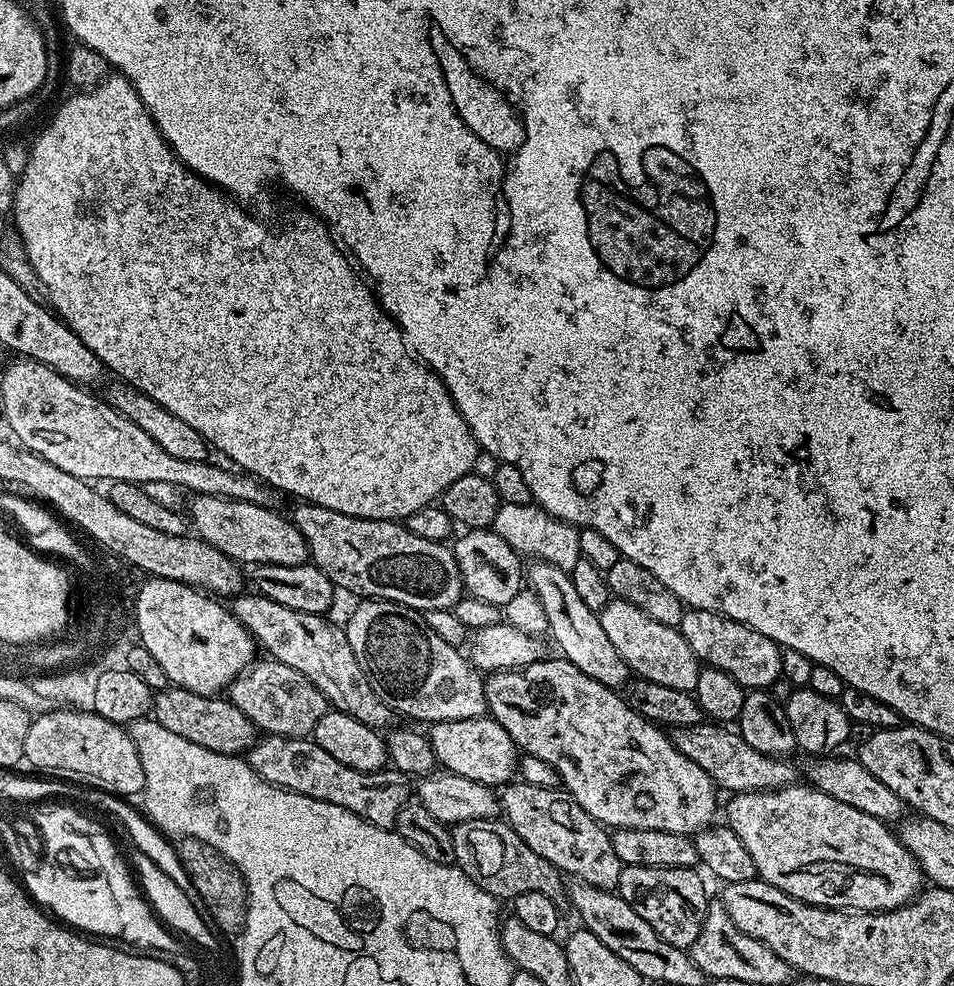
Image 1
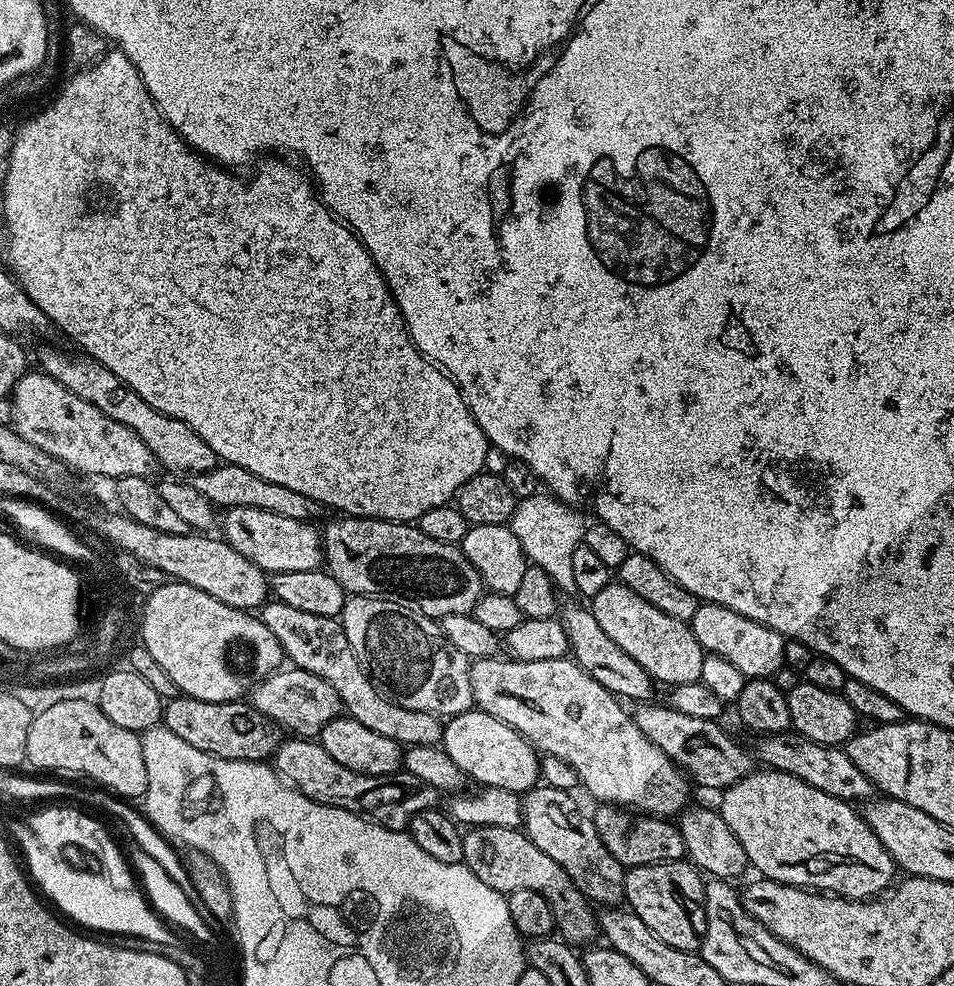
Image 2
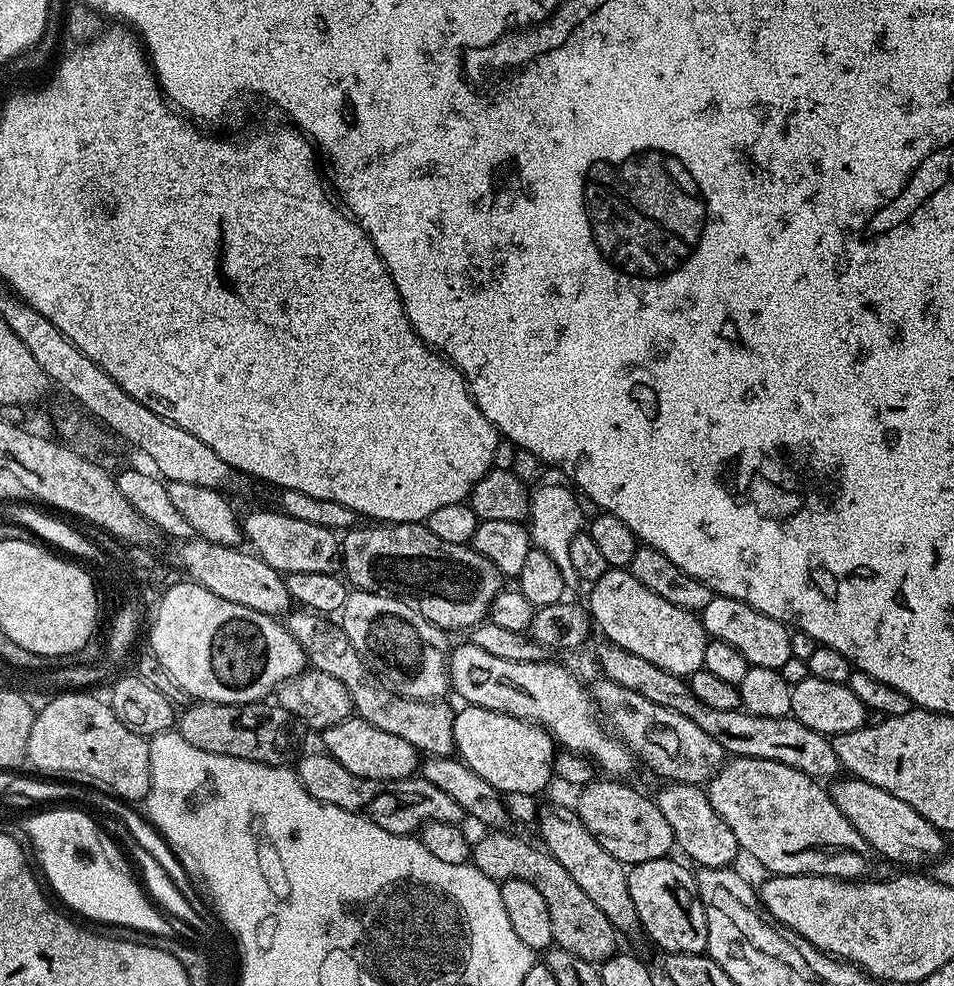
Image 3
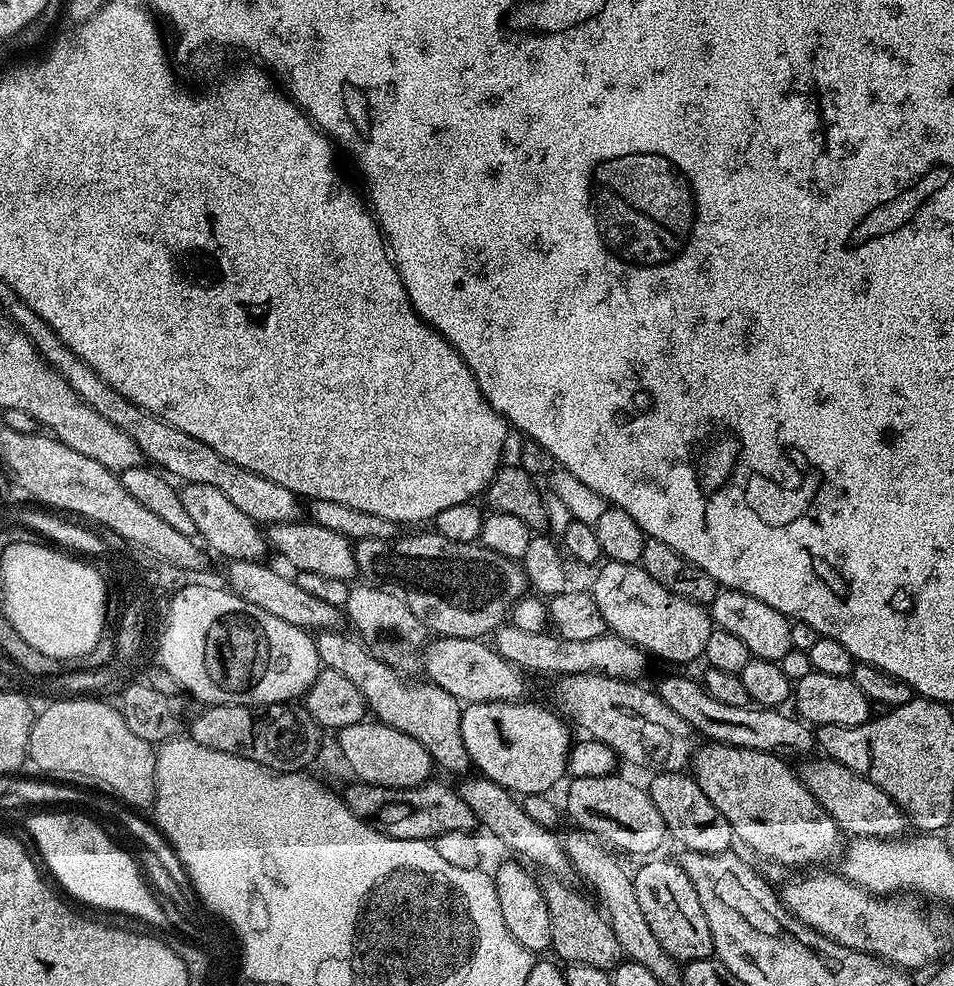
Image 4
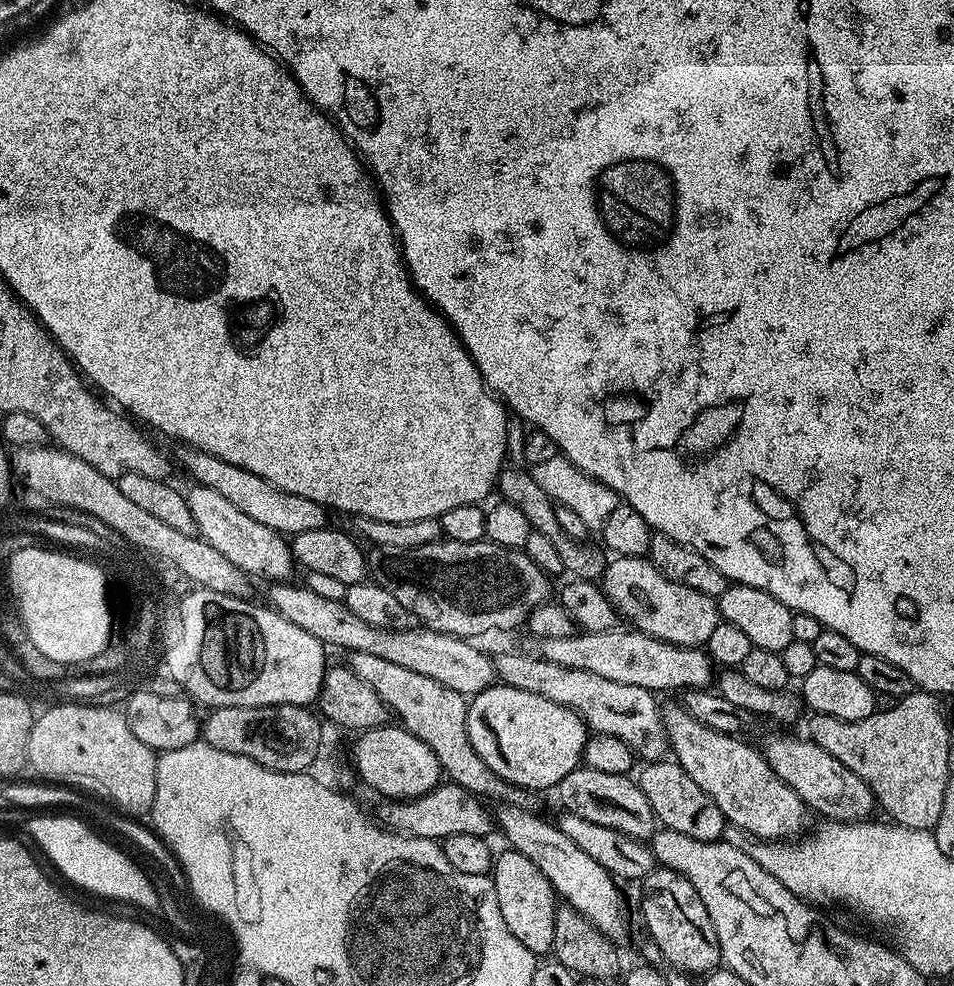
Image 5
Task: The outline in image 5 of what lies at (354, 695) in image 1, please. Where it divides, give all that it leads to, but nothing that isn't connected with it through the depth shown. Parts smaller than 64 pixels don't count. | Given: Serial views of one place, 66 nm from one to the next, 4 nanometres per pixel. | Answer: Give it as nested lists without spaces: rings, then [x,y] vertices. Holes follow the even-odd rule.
[[[353,652],[347,657],[346,664],[382,698],[389,713],[398,719],[399,727],[404,728],[418,742],[426,742],[430,750],[434,750],[434,758],[438,758],[440,771],[451,783],[470,790],[476,796],[487,801],[503,802],[522,806],[522,810],[533,810],[537,807],[535,791],[520,788],[516,784],[508,784],[501,776],[494,774],[482,758],[478,758],[478,750],[470,746],[468,733],[468,700],[458,690],[450,690],[450,686],[442,686],[442,682],[434,682],[434,678],[426,678],[426,674],[417,674],[414,670],[406,670],[406,666],[398,666],[398,662],[386,662],[386,658],[377,658],[374,654]]]

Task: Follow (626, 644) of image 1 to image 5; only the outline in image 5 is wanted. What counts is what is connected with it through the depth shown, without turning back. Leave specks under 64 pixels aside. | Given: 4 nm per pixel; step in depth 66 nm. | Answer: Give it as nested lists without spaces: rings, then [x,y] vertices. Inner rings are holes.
[[[617,556],[609,559],[604,566],[602,577],[604,593],[612,607],[621,617],[629,620],[631,627],[637,632],[645,632],[648,636],[658,638],[662,642],[670,642],[687,648],[699,648],[707,645],[710,634],[714,634],[714,626],[722,621],[719,603],[706,594],[698,594],[698,590],[690,590],[690,586],[682,586],[670,578],[666,578],[652,565],[651,560],[642,556]]]

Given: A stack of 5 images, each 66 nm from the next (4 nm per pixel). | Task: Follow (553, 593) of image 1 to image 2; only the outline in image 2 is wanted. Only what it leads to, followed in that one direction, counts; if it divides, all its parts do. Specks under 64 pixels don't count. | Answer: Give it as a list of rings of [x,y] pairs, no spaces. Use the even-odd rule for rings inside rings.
[[[587,607],[568,608],[564,613],[562,612],[562,619],[568,635],[571,659],[575,660],[582,670],[586,670],[586,674],[590,674],[594,682],[602,682],[606,690],[610,690],[615,696],[625,701],[648,702],[653,699],[652,677],[646,674],[646,670],[642,670],[642,666],[638,666],[638,662],[634,662],[634,658],[630,658],[630,654],[626,654],[626,650],[622,650],[622,646],[616,645],[602,631],[602,626],[598,626],[598,618],[594,618],[592,611]]]

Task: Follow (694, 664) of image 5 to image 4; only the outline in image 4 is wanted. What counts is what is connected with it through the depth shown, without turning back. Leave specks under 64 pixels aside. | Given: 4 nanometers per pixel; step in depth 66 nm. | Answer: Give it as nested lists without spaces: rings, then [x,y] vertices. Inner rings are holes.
[[[505,622],[496,629],[494,647],[503,660],[510,662],[522,672],[526,674],[545,672],[546,675],[552,676],[551,678],[579,672],[597,672],[619,680],[635,681],[647,670],[650,663],[649,657],[639,646],[615,634],[586,638],[586,642],[574,642],[572,638],[562,638],[548,630],[543,632],[522,630],[510,622]]]

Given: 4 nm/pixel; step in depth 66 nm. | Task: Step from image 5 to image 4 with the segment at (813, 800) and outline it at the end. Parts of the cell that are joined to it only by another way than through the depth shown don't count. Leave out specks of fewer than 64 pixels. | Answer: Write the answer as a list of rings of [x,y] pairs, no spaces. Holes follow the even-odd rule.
[[[831,758],[812,759],[805,759],[801,763],[805,764],[798,768],[800,781],[806,786],[806,790],[810,790],[810,794],[814,794],[818,806],[822,806],[822,810],[826,810],[830,818],[834,818],[841,833],[852,838],[865,836],[875,840],[894,840],[903,837],[907,833],[904,831],[909,831],[910,821],[903,810],[866,776],[859,776],[854,770]]]

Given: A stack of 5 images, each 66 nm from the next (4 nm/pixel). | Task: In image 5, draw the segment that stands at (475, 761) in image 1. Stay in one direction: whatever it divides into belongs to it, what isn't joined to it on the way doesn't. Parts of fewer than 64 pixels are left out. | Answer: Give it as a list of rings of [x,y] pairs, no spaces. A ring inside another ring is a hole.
[[[496,682],[491,688],[477,692],[468,700],[468,733],[470,734],[470,746],[474,746],[474,750],[478,750],[478,758],[482,758],[482,762],[486,762],[486,766],[490,766],[490,770],[494,770],[494,774],[501,776],[508,784],[516,784],[520,788],[529,790],[541,790],[540,788],[555,789],[562,782],[562,778],[566,778],[566,774],[570,774],[570,770],[581,767],[590,729],[573,708],[567,708],[558,702],[550,702],[546,698],[542,698],[542,694],[530,694],[527,690],[518,690],[509,684]]]

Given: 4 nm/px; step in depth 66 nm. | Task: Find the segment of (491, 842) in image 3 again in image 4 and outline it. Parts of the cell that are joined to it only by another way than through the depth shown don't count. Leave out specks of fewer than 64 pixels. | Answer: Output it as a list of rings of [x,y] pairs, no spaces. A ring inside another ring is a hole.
[[[551,874],[541,875],[539,882],[542,898],[546,898],[546,910],[550,914],[552,948],[557,961],[565,965],[581,964],[611,970],[625,959],[608,917],[587,895],[584,897],[578,889],[571,888],[567,879]]]

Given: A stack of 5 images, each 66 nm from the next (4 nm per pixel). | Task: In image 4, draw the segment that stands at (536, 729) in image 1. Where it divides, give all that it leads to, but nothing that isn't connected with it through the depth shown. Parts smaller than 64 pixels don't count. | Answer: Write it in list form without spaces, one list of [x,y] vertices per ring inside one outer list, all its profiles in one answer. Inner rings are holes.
[[[442,636],[436,639],[433,639],[431,643],[425,647],[422,653],[422,668],[426,673],[428,671],[427,679],[431,683],[437,684],[442,690],[446,690],[446,694],[454,694],[454,698],[458,701],[463,702],[465,705],[477,704],[478,702],[498,702],[499,700],[519,700],[523,701],[524,696],[524,679],[526,679],[525,673],[520,669],[516,668],[510,662],[506,662],[497,654],[495,647],[491,643],[485,642],[483,639],[471,640],[470,638],[454,638],[453,636]]]

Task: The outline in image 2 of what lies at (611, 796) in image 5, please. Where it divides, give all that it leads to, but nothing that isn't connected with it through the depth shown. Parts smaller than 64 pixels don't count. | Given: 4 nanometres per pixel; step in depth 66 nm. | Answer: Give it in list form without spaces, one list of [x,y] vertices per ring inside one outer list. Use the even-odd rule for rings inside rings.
[[[606,804],[597,809],[594,819],[598,838],[602,838],[606,850],[610,850],[610,854],[614,854],[614,858],[618,858],[625,869],[685,859],[682,834],[671,819],[637,814],[626,808],[617,808],[615,804]]]

